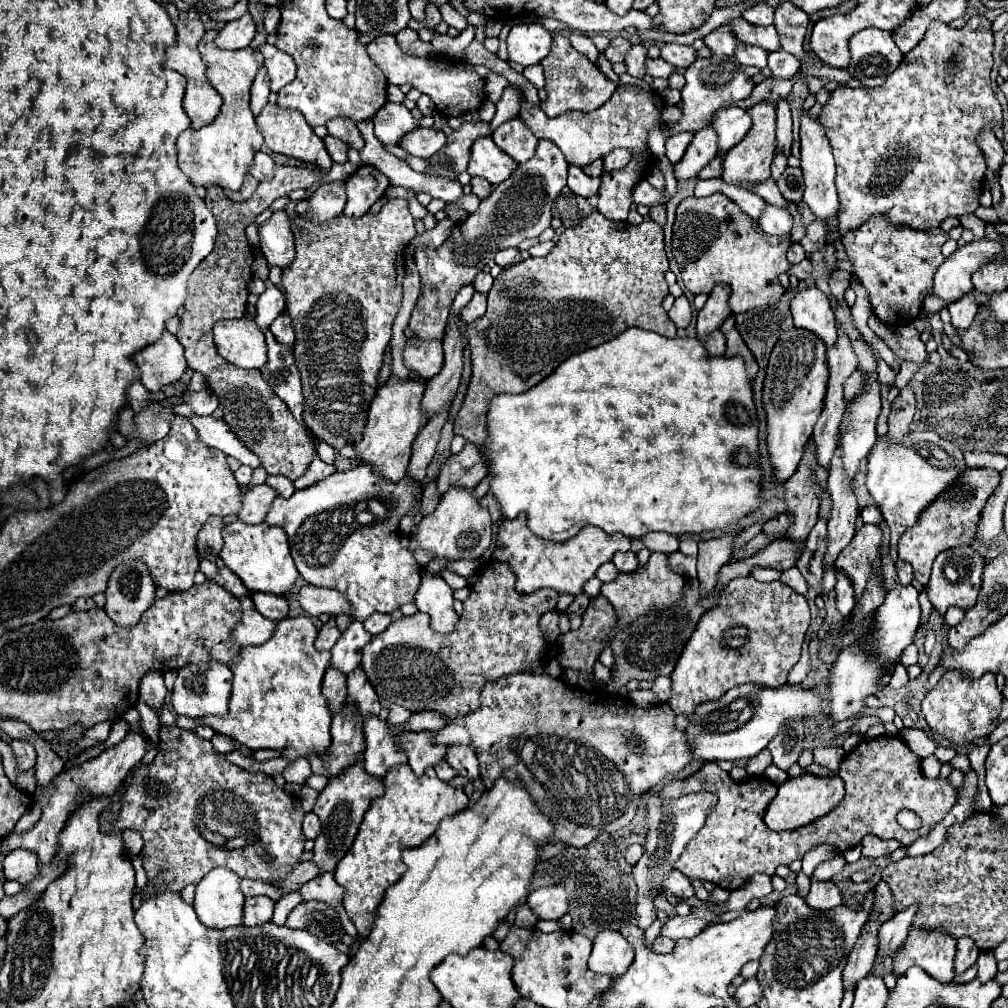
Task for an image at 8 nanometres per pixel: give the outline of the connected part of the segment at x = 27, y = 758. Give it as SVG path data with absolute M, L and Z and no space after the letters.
M14 739L10 745L12 745L12 751L14 751L14 755L16 755L16 761L18 761L20 769L28 771L28 769L32 769L32 767L36 765L36 751L34 751L32 743Z

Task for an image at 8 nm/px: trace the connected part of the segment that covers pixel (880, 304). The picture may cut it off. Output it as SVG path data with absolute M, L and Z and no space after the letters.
M872 215L860 227L842 235L842 247L852 263L852 277L868 289L872 313L892 327L902 327L918 319L922 301L932 291L934 273L944 263L940 249L946 241L948 233L930 235L914 231L892 223L886 215Z

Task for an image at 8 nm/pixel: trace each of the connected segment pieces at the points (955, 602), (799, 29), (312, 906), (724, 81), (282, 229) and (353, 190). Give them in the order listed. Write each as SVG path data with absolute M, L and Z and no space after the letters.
M962 545L962 547L942 551L934 561L932 577L926 585L926 593L928 593L928 599L934 605L934 609L938 613L946 613L948 607L968 609L970 605L974 605L976 597L980 593L980 587L982 587L984 563L986 563L986 559L970 545Z
M784 1L776 9L774 27L780 33L780 45L782 45L784 51L792 53L798 59L806 57L806 53L802 49L802 43L804 43L808 23L810 23L808 15L804 11L800 11L796 5L792 5L790 1Z
M302 901L296 905L286 919L286 927L306 929L326 943L336 943L344 935L338 913L320 901Z
M732 57L726 59L696 59L692 67L686 69L684 73L686 77L686 85L682 87L682 119L678 123L664 123L662 125L662 133L666 137L682 133L682 131L690 131L696 133L704 127L710 125L710 117L720 109L720 107L728 107L734 105L736 101L748 99L754 83L750 77L746 77L740 69L740 63Z
M284 209L274 211L272 217L260 225L260 251L264 253L268 265L280 269L288 267L294 261L294 235L290 229L290 217Z
M362 165L356 169L356 173L346 181L346 193L348 203L342 211L342 215L350 219L358 219L384 195L390 181L386 175L382 175L376 167Z

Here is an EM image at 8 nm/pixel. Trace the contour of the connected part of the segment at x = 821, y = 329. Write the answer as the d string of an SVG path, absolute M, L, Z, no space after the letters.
M816 287L798 291L790 305L794 325L814 331L826 345L836 339L836 319L830 307L830 299Z

